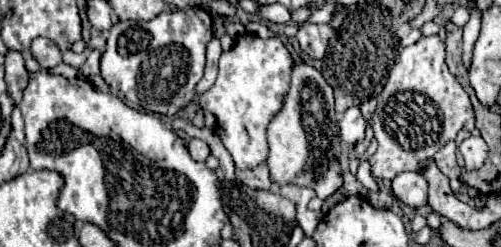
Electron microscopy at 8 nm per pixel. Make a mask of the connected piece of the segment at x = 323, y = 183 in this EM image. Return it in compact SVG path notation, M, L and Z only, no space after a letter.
M297 63L293 67L291 89L285 97L283 109L267 127L267 141L267 165L273 183L309 187L319 199L327 199L343 185L343 169L339 161L343 157L343 143L339 141L333 89L315 67L305 63Z

